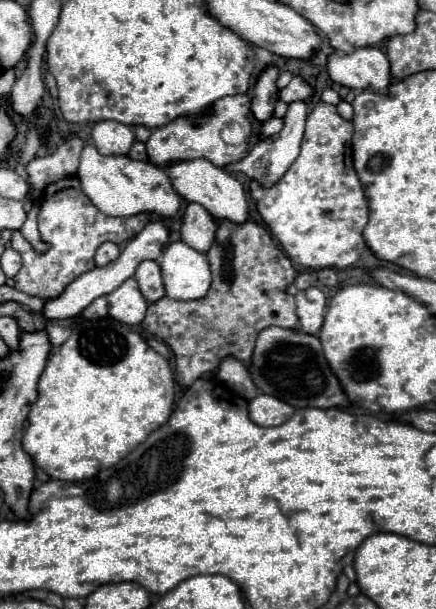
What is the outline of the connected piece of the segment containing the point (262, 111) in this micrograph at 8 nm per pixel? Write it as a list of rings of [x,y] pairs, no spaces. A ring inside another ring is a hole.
[[[267,65],[261,73],[259,79],[253,87],[253,101],[251,101],[251,113],[259,123],[265,123],[273,117],[273,109],[277,103],[277,87],[275,87],[275,79],[277,79],[279,71],[275,65]]]

